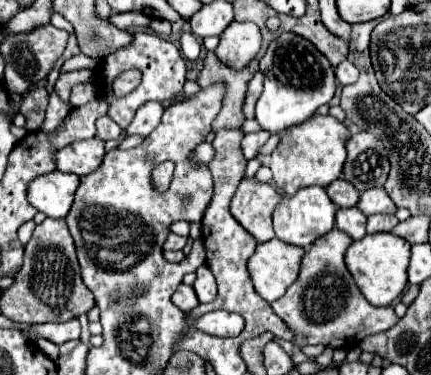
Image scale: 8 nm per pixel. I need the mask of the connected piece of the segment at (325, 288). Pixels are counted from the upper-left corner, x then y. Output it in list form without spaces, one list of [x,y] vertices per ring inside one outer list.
[[[332,229],[330,233],[322,235],[322,239],[316,239],[302,257],[298,279],[288,287],[284,297],[272,303],[274,313],[294,333],[294,347],[304,349],[306,345],[324,345],[332,349],[342,349],[348,347],[354,339],[356,343],[360,343],[364,337],[388,331],[398,323],[398,315],[392,307],[370,305],[356,287],[350,271],[344,265],[344,253],[350,243],[352,239],[340,229]]]

